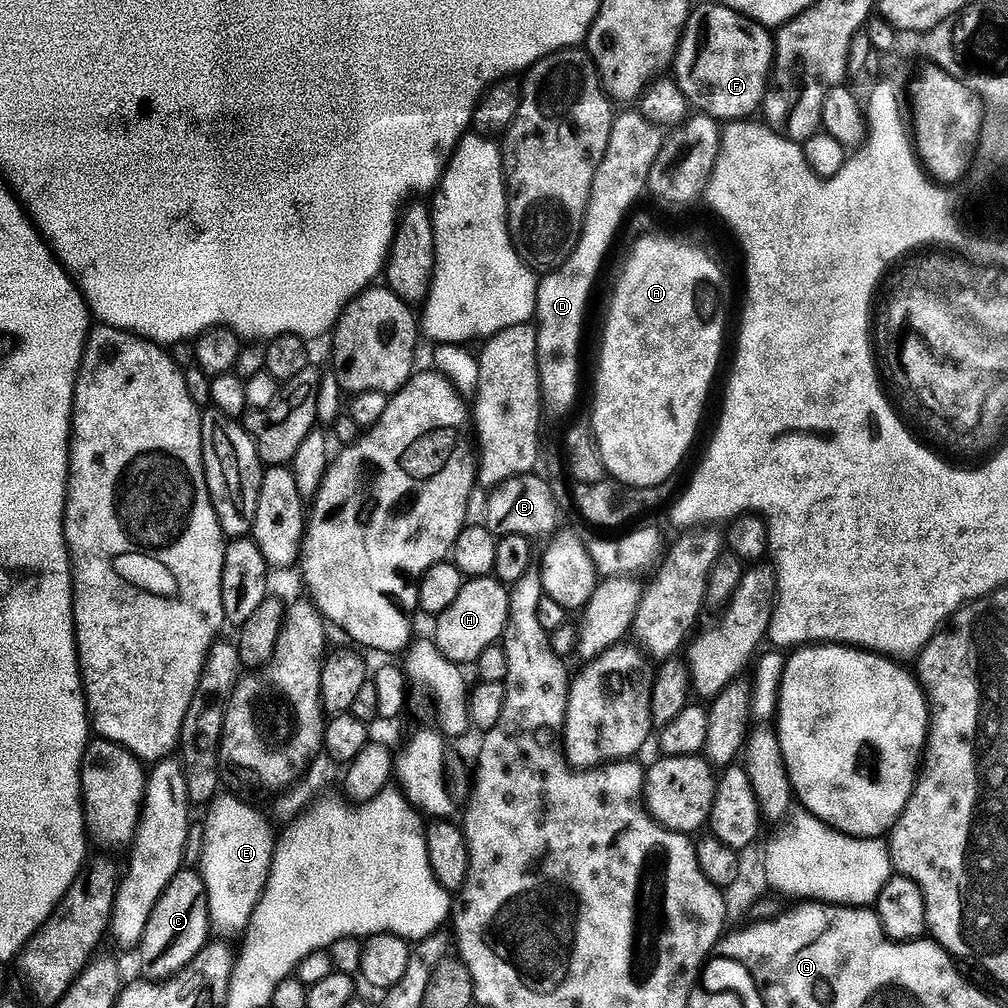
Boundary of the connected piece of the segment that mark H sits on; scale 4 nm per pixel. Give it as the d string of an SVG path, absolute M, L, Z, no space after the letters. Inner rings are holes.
M492 576L465 579L462 590L441 616L435 617L435 651L444 655L450 663L459 666L475 665L488 647L501 643L509 618L509 589Z

